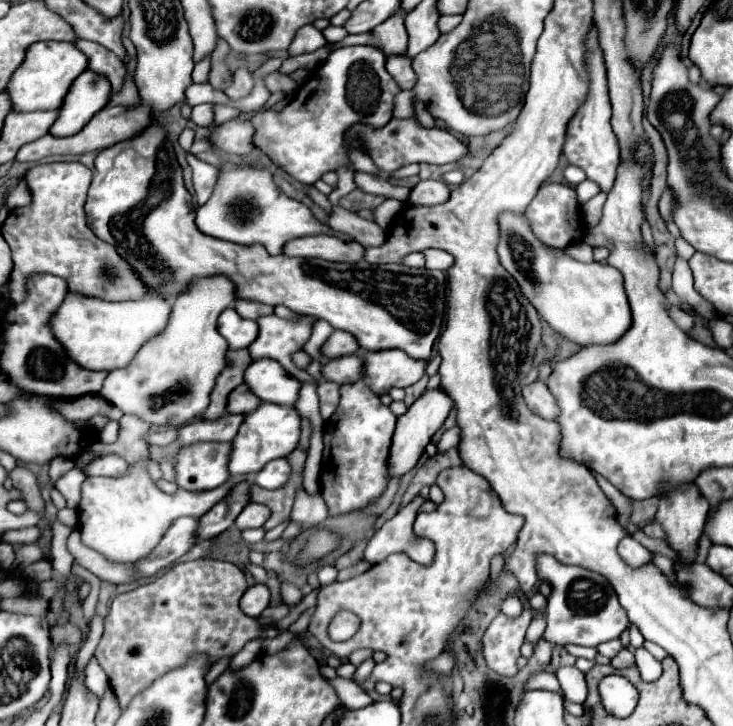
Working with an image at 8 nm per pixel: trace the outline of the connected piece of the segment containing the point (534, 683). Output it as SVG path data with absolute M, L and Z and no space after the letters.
M538 671L538 673L530 675L526 685L524 685L524 689L522 689L522 693L526 693L528 689L552 689L552 691L560 693L560 685L558 685L556 675L554 673L546 673L546 671Z

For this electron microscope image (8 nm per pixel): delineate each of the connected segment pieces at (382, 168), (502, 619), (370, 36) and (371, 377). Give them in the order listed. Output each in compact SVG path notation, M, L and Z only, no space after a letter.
M414 117L410 119L390 119L388 125L380 127L380 129L370 129L370 127L358 127L354 125L348 131L348 139L358 135L358 129L368 129L364 131L364 141L370 149L370 157L378 167L378 175L380 179L390 179L390 175L398 169L402 169L404 165L410 163L432 163L432 165L446 165L446 163L458 163L460 159L470 155L470 149L466 143L460 143L452 133L444 131L444 129L424 129Z
M524 609L518 617L498 613L484 633L484 659L488 667L500 675L516 675L516 659L524 643L524 633L532 621L532 613Z
M392 15L386 19L382 25L374 27L368 33L362 35L348 35L336 47L342 45L374 45L384 51L386 57L390 55L406 55L408 51L408 33L404 27L404 17L402 15Z
M400 349L362 353L362 379L374 395L416 383L424 375L424 369L426 361L416 361Z

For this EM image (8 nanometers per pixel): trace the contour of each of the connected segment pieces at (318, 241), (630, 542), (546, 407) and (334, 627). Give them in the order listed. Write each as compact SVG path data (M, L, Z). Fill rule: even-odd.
M316 235L316 237L298 237L286 243L282 249L284 255L290 257L304 257L304 259L326 259L326 261L344 261L356 263L364 255L364 247L356 241L344 243L336 237Z
M624 537L618 543L618 555L626 559L630 567L644 567L646 563L652 563L652 553L646 547L642 547L638 541L634 541L632 537Z
M538 381L538 383L526 385L522 389L522 395L524 395L530 411L534 411L536 415L550 419L550 421L558 419L558 403L556 403L554 395L550 395L550 389L546 387L546 383Z
M340 611L330 623L330 629L328 629L330 639L332 641L346 641L346 639L350 639L358 631L358 623L360 623L360 619L354 613Z

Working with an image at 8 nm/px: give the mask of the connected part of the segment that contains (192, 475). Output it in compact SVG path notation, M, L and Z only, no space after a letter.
M194 443L180 447L174 457L176 487L186 491L210 491L228 477L230 443Z

